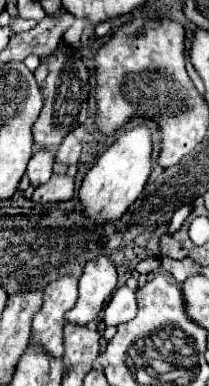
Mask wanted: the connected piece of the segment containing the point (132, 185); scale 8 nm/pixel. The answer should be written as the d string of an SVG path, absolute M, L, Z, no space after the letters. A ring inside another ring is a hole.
M137 124L133 128L127 128L97 160L97 164L85 174L79 198L81 198L81 210L85 210L91 218L97 222L117 220L121 214L137 200L137 196L143 192L147 178L151 174L151 154L153 154L153 140L149 126Z

